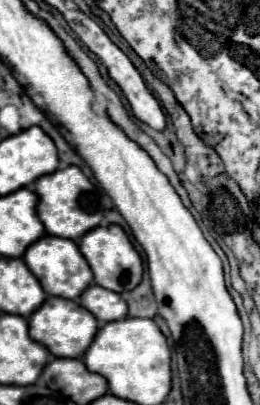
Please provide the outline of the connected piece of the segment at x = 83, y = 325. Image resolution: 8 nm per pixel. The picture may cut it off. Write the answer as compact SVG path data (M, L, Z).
M46 297L42 307L32 313L28 323L30 337L36 343L44 345L56 357L82 357L98 331L98 319L88 309L84 309L78 301L62 297Z

